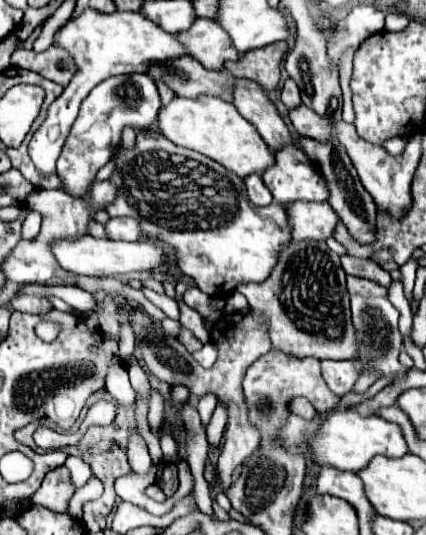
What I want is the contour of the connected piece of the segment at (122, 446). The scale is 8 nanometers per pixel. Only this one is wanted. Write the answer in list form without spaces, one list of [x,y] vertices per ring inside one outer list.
[[[135,403],[129,408],[119,406],[117,416],[112,424],[90,428],[86,432],[86,436],[82,438],[82,444],[70,448],[70,454],[82,456],[88,464],[92,464],[92,472],[104,482],[104,494],[98,500],[88,502],[84,508],[86,516],[90,516],[90,518],[94,518],[92,514],[104,514],[104,516],[110,514],[110,510],[114,508],[116,498],[118,498],[114,492],[114,480],[118,476],[124,476],[126,472],[130,472],[128,460],[126,460],[126,446],[128,446],[128,426],[132,426],[132,428],[136,426],[135,409]]]

